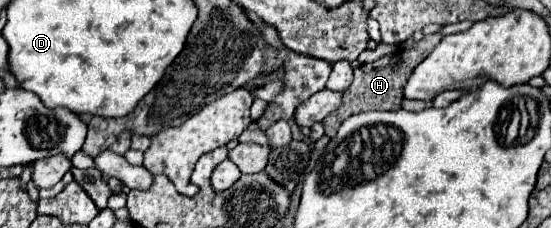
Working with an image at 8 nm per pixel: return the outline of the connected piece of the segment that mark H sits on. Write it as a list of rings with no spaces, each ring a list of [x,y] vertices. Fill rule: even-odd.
[[[430,34],[420,38],[412,50],[398,50],[392,56],[384,56],[372,64],[364,64],[364,66],[356,66],[354,68],[354,82],[350,84],[348,90],[344,90],[344,100],[342,106],[328,114],[322,122],[326,128],[326,136],[334,138],[334,134],[338,132],[338,126],[354,114],[366,112],[366,110],[398,110],[402,104],[402,86],[408,82],[410,74],[414,72],[414,68],[434,50],[434,46],[442,40],[440,34]]]

